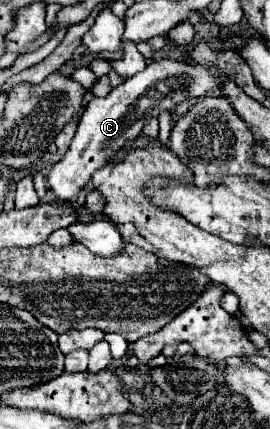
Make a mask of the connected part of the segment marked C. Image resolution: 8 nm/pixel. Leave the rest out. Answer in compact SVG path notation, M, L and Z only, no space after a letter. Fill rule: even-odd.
M155 60L143 72L113 88L105 98L95 96L83 112L69 150L49 170L47 184L51 192L63 202L75 202L79 190L91 182L91 174L105 166L105 162L109 162L109 158L119 152L125 142L141 136L143 124L151 116L159 116L159 112L171 110L183 100L203 98L205 94L221 96L221 78L211 74L205 66L187 60Z

